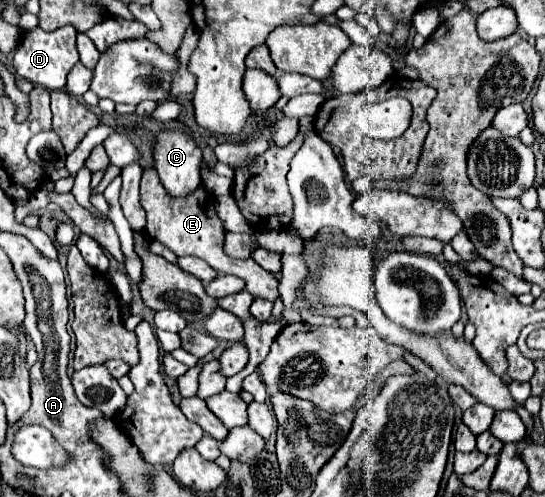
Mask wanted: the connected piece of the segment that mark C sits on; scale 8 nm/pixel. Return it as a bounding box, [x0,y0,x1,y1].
[152,129,202,197]

